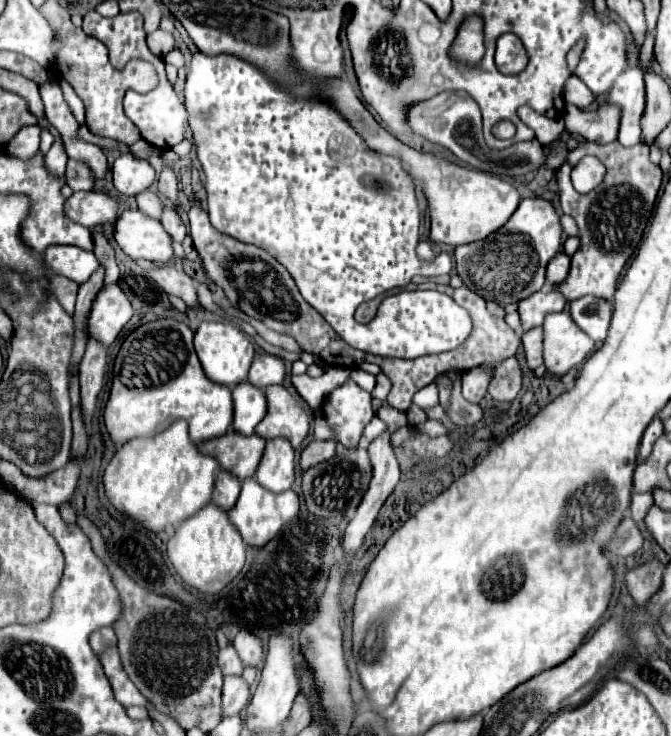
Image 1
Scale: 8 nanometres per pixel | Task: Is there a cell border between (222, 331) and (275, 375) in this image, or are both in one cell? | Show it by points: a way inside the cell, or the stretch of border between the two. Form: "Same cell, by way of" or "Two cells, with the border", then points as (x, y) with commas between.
Two cells, with the border (247, 381), (248, 374), (257, 350)

